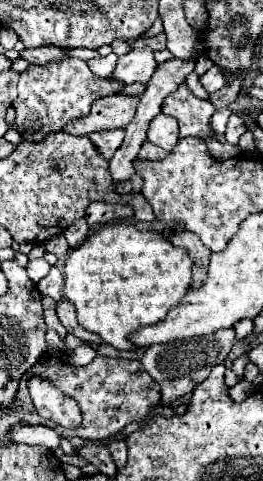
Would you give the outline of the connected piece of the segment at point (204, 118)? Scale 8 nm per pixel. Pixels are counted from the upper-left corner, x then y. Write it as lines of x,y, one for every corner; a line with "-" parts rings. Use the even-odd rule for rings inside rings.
181,84
175,92
171,92
163,102
163,114
173,116
179,120
179,136
197,136
205,140
213,158
235,158
241,150
231,144
221,144
215,138
211,128
211,116
215,108
209,100
201,100
193,96
185,84

